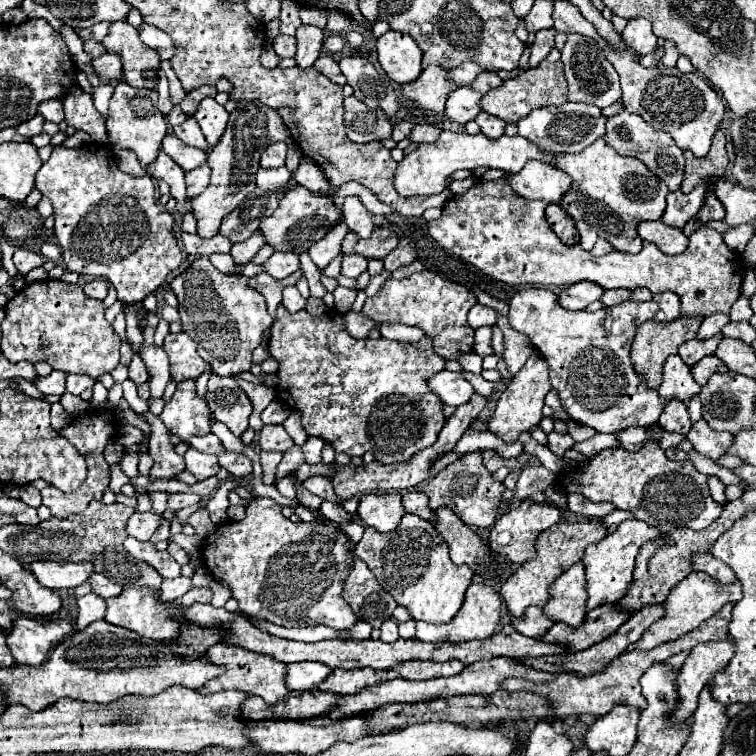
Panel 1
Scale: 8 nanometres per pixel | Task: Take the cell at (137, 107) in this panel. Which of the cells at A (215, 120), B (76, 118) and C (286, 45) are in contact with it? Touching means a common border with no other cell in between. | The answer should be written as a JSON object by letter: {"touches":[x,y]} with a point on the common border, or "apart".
{"A":"apart","B":{"touches":[106,129]},"C":"apart"}

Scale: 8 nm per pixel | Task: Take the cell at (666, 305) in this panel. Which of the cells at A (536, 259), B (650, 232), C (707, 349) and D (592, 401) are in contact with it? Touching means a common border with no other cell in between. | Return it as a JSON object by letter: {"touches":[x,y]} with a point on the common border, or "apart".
{"A":{"touches":[676,295]},"B":"apart","C":"apart","D":{"touches":[657,309]}}

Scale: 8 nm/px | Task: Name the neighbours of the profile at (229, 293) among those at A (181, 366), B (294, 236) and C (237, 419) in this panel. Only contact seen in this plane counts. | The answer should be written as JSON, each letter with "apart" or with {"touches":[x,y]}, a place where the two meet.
{"A":{"touches":[196,349]},"B":"apart","C":{"touches":[221,375]}}

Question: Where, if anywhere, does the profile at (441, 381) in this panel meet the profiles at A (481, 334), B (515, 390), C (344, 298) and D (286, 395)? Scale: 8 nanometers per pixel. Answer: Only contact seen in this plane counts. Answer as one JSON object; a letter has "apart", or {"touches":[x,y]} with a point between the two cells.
{"A":"apart","B":"apart","C":"apart","D":{"touches":[430,387]}}

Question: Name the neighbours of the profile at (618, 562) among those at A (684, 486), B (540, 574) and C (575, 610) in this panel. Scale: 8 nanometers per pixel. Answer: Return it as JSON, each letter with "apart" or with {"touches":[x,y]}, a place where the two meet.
{"A":{"touches":[650,524]},"B":{"touches":[593,543]},"C":{"touches":[585,585]}}

